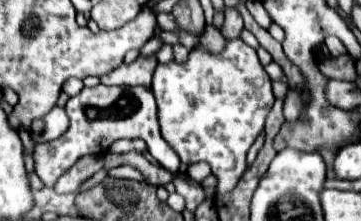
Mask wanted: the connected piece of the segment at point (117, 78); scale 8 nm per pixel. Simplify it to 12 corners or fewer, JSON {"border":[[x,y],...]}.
{"border":[[153,36],[141,55],[101,77],[103,85],[143,85],[151,89],[164,43]]}

